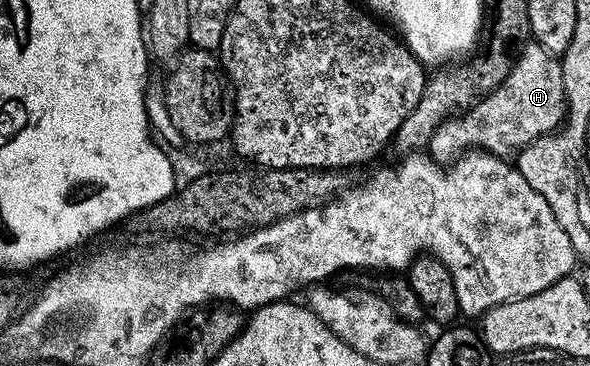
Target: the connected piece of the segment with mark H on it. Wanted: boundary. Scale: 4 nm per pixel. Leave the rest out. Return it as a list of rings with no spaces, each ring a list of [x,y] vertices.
[[[528,41],[518,48],[509,75],[495,89],[462,113],[445,119],[431,134],[429,154],[444,165],[472,149],[511,157],[534,139],[550,135],[564,122],[566,114],[567,101],[560,60],[539,43]]]

